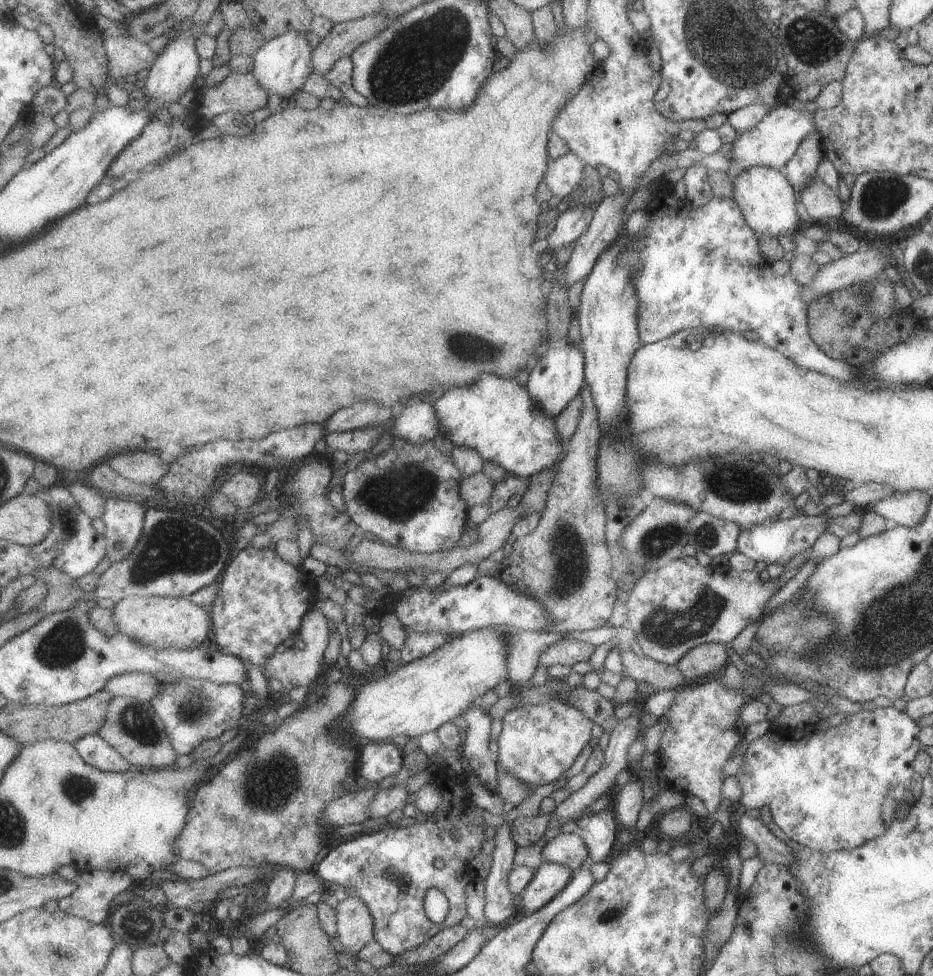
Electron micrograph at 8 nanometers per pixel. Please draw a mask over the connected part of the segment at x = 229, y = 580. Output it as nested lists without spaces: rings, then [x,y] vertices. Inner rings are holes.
[[[248,546],[231,560],[222,580],[224,584],[221,586],[219,599],[211,609],[215,622],[215,640],[226,654],[248,660],[264,670],[272,656],[276,656],[278,646],[284,644],[290,636],[301,632],[307,614],[316,608],[319,601],[315,589],[316,579],[304,567],[286,562],[273,546]]]

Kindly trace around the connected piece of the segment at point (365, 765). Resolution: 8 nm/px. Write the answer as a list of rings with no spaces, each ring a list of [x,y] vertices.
[[[392,741],[368,742],[363,745],[361,775],[374,785],[404,772],[404,751]]]

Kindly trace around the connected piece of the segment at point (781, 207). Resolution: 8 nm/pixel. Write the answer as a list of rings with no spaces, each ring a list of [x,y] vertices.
[[[753,166],[731,178],[734,188],[734,200],[744,214],[746,224],[766,236],[795,236],[801,232],[806,223],[799,218],[796,210],[798,192],[792,188],[790,181],[778,169],[767,166]]]

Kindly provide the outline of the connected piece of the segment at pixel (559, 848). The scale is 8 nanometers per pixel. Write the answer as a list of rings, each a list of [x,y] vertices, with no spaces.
[[[580,832],[562,833],[544,847],[543,859],[566,864],[577,871],[591,862],[591,849]]]

